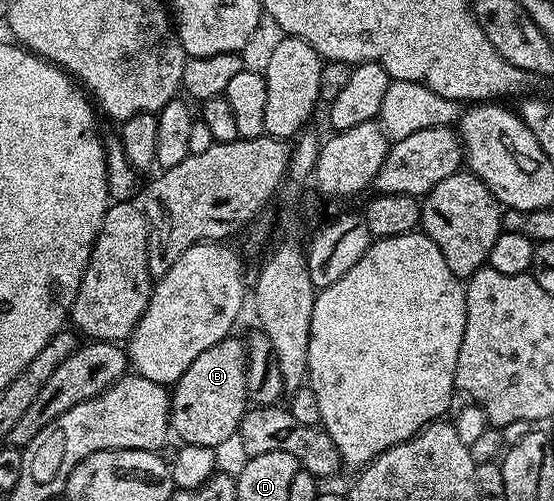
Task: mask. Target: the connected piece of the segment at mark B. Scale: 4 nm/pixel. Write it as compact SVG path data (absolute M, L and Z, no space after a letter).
M231 335L220 343L212 343L208 351L196 355L196 359L192 359L192 367L188 367L188 371L184 371L184 375L180 375L180 379L174 382L170 394L170 428L173 436L179 437L179 442L214 449L237 434L238 424L247 408L246 342L241 336Z

